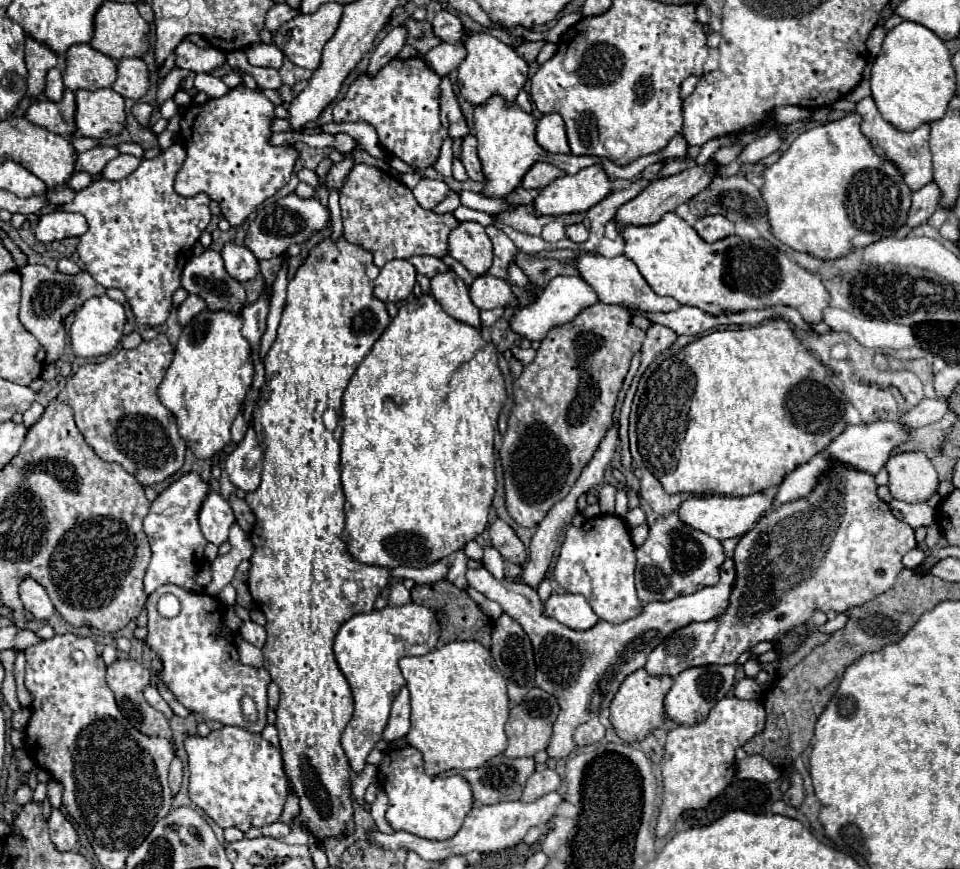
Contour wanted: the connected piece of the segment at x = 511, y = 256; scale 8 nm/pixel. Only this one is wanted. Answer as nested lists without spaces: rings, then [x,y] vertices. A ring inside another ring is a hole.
[[[487,226],[487,236],[493,242],[495,248],[495,256],[493,256],[493,266],[489,268],[491,276],[497,278],[507,278],[507,270],[511,264],[515,264],[515,256],[517,256],[517,248],[515,244],[495,226]]]

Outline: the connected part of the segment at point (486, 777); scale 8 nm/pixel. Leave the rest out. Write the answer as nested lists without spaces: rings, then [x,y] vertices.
[[[499,754],[485,766],[461,770],[459,774],[471,784],[475,800],[481,804],[497,804],[503,800],[519,800],[523,786],[533,772],[533,758],[507,758]]]

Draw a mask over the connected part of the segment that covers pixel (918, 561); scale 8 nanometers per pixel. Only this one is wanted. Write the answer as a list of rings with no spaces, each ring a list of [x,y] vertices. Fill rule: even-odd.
[[[915,548],[915,550],[911,550],[911,552],[907,552],[907,554],[905,554],[905,558],[903,558],[903,564],[905,564],[907,568],[915,570],[915,568],[919,568],[919,566],[923,564],[923,560],[925,560],[925,558],[927,558],[927,554],[925,554],[923,550]]]

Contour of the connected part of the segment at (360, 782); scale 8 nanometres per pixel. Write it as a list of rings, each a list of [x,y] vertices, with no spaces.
[[[367,764],[367,766],[363,768],[363,772],[351,776],[351,792],[355,794],[357,802],[359,802],[365,810],[369,810],[371,806],[363,802],[363,794],[365,794],[365,790],[367,790],[367,786],[375,780],[375,776],[377,776],[377,766],[373,766],[373,764]]]

